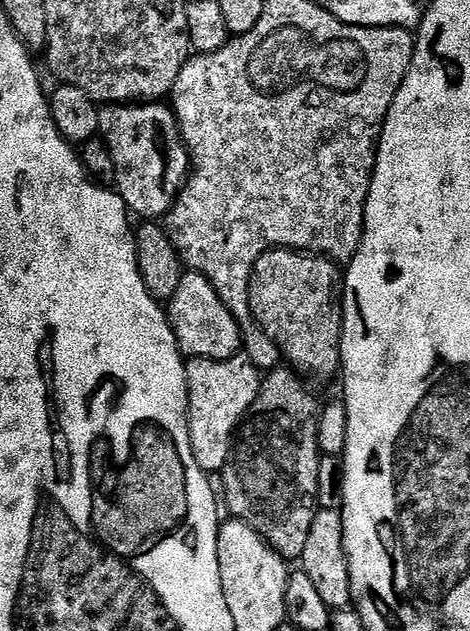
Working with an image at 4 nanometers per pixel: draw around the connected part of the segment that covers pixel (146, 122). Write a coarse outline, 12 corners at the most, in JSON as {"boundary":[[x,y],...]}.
{"boundary":[[165,103],[111,104],[98,131],[113,187],[162,218],[192,171]]}

